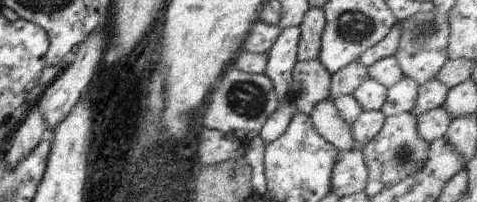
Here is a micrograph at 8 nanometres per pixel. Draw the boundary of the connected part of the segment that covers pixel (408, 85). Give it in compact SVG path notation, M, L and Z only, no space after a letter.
M407 76L388 88L387 101L381 111L386 117L411 112L416 106L418 96L418 83Z

